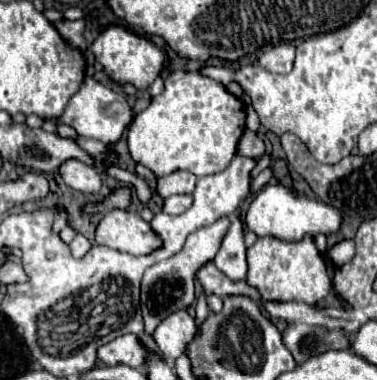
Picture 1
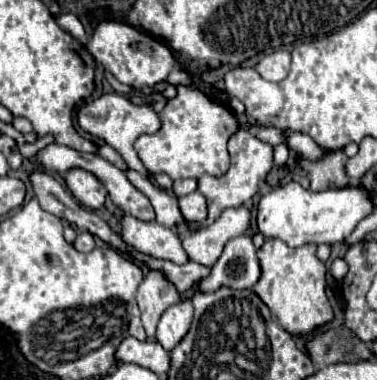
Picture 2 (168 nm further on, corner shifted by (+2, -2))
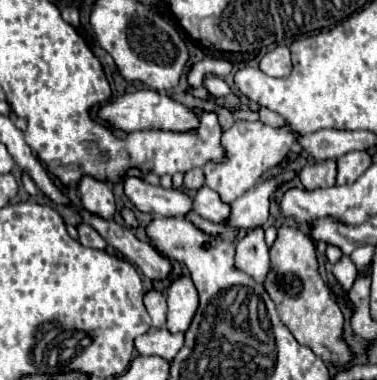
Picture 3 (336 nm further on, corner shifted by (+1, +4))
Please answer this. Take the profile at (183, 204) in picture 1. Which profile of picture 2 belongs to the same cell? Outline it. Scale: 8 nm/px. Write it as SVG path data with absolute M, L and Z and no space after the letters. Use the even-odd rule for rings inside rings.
M191 192L187 196L181 196L179 198L179 210L181 210L181 214L183 214L185 220L197 220L197 222L201 222L207 216L207 204L205 204L203 194Z

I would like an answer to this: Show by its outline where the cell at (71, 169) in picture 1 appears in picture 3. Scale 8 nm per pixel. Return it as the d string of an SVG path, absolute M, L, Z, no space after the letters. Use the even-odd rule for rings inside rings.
M84 176L84 180L78 184L78 194L80 194L84 210L88 210L94 216L106 218L106 220L114 218L116 200L106 182L94 180L92 176Z

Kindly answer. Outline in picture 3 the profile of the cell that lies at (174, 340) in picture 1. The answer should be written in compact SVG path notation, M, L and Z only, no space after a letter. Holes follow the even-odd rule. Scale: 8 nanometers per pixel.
M176 276L168 286L168 322L170 332L184 332L198 308L198 290L190 276Z

